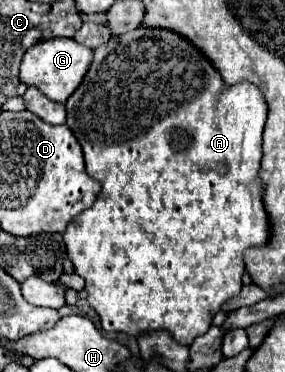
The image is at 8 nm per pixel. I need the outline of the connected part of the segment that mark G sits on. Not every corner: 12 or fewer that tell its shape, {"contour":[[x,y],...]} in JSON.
{"contour":[[72,38],[26,50],[20,82],[66,102],[92,62]]}

